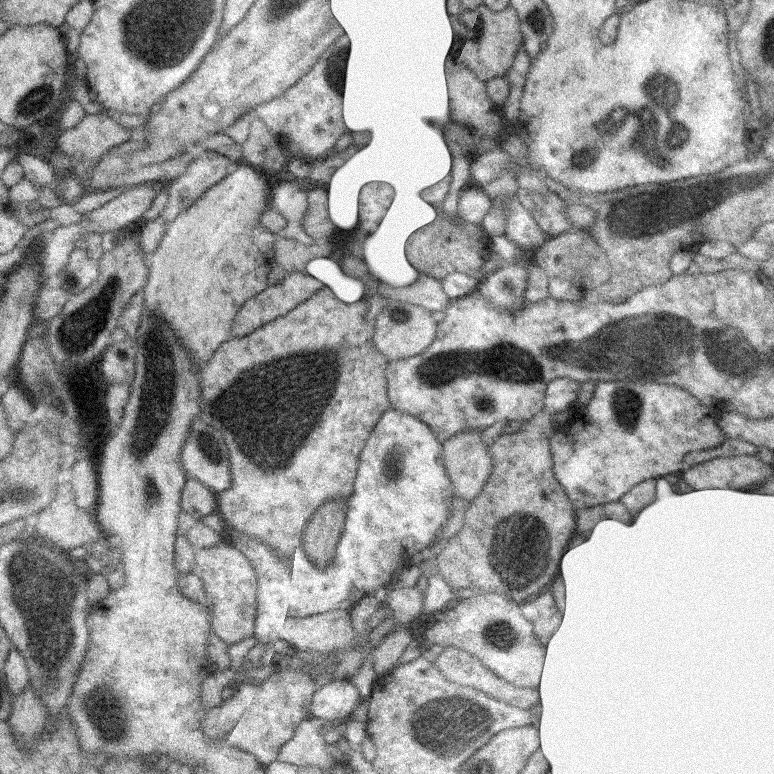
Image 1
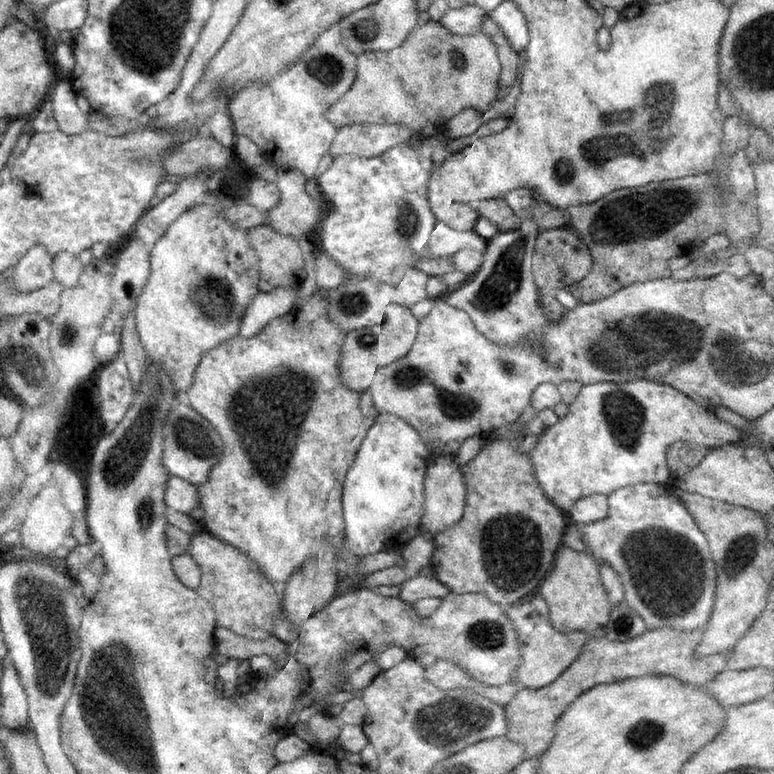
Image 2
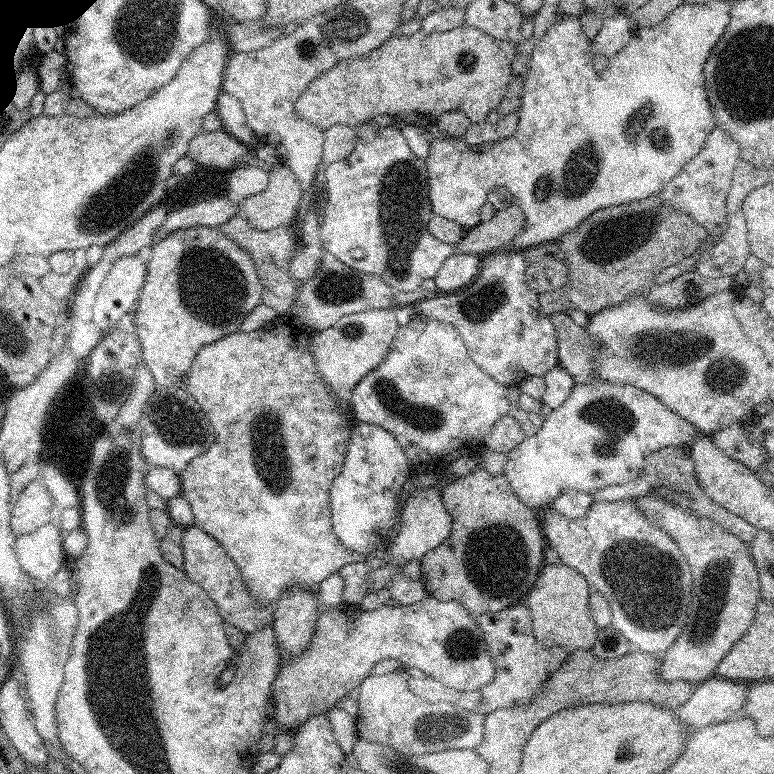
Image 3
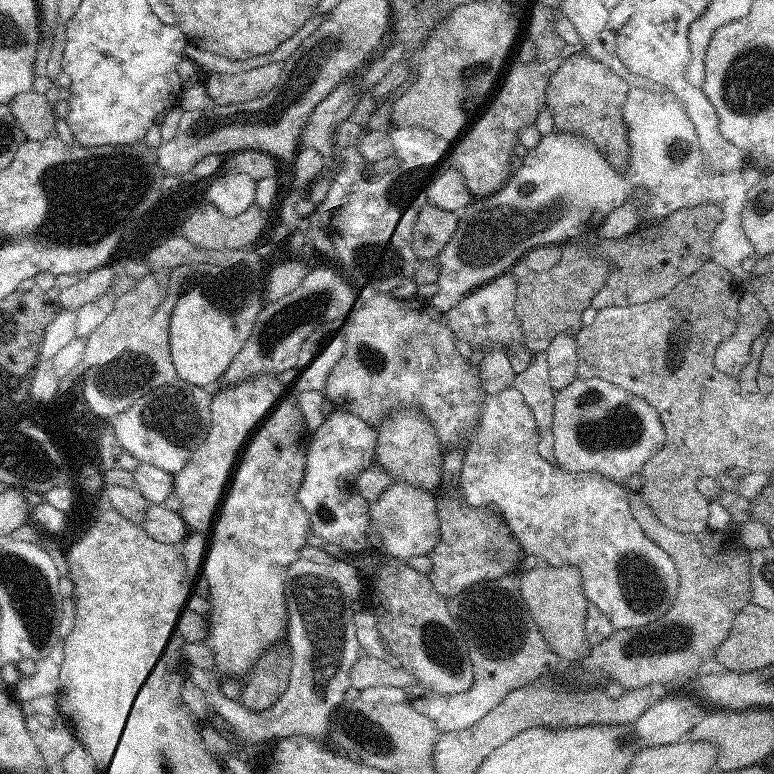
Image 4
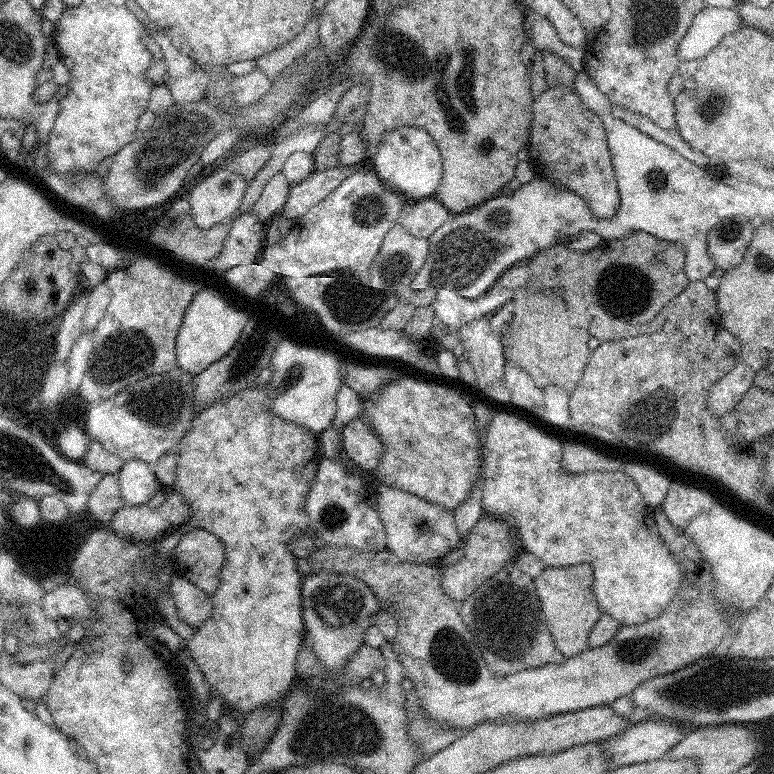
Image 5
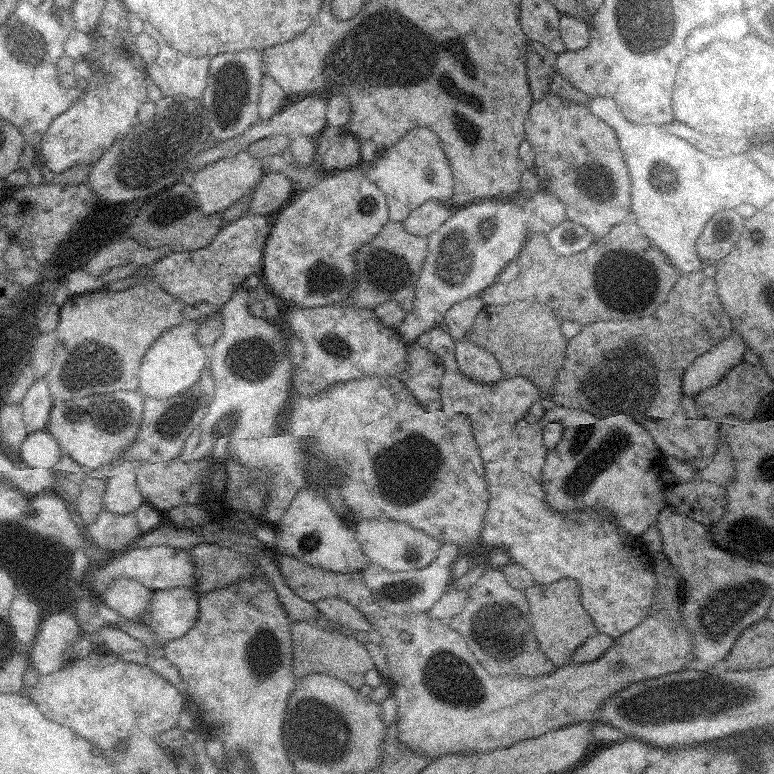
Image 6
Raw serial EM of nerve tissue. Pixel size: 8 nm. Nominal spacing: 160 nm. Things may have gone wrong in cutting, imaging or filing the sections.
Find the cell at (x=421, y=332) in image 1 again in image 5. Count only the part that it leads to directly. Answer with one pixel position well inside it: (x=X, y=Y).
(x=305, y=388)

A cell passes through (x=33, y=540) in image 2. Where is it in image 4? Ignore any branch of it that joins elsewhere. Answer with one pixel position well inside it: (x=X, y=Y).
(x=1, y=515)

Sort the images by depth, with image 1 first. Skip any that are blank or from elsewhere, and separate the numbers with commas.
1, 2, 3, 4, 5, 6

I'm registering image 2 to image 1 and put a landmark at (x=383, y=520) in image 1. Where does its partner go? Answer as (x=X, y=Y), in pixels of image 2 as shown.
(x=382, y=524)

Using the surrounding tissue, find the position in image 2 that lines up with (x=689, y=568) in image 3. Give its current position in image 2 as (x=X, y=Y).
(x=693, y=558)

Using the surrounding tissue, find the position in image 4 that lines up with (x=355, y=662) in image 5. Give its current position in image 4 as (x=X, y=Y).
(x=340, y=657)

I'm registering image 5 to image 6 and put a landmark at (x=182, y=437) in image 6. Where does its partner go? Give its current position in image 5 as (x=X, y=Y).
(x=220, y=419)

